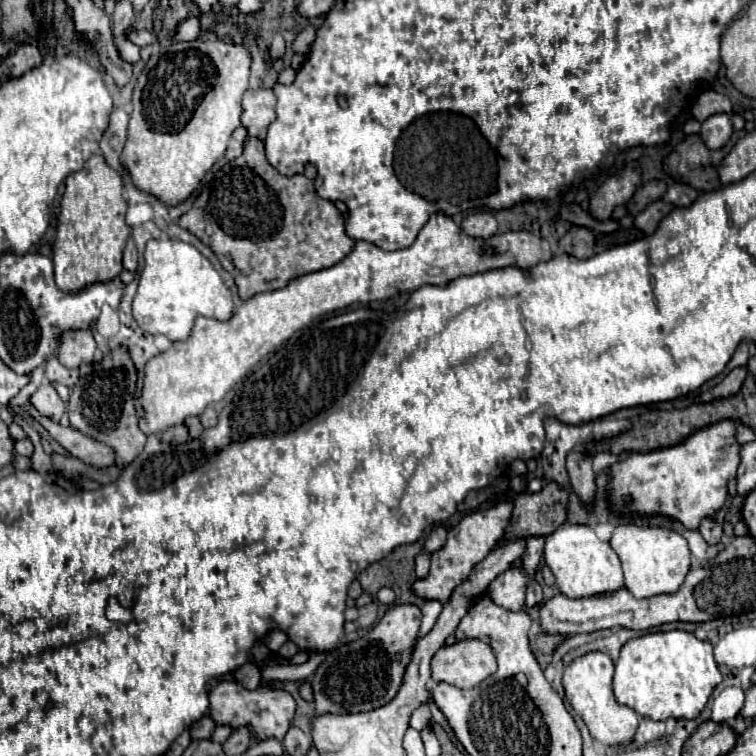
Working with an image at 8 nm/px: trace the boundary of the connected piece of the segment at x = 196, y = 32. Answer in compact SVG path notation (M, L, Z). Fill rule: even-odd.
M190 18L190 20L186 20L178 26L178 32L176 32L174 40L194 40L194 38L200 36L200 32L202 32L200 22L196 18Z

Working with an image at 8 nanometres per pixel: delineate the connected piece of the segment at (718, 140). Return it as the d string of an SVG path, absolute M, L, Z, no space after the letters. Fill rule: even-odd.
M714 114L702 122L702 140L712 150L724 146L724 142L728 142L732 134L733 128L728 114Z

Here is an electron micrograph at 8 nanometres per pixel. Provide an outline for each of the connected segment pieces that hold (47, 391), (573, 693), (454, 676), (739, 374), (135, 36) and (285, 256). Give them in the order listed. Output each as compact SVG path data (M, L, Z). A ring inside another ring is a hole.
M42 384L30 398L30 404L44 416L52 418L52 420L60 420L64 410L66 410L66 404L60 400L60 396L56 394L56 388L52 384Z
M588 652L578 658L574 658L566 668L562 676L562 686L566 690L566 698L572 704L574 712L584 720L594 740L616 746L616 744L628 744L638 728L638 714L616 702L612 694L612 676L614 676L614 662L604 652Z
M474 638L444 646L432 658L432 680L448 682L462 690L474 688L494 670L496 658L490 646Z
M734 368L720 384L716 384L708 392L704 392L700 396L700 402L710 402L714 398L724 398L724 396L730 396L730 394L736 394L740 390L744 378L746 378L746 368Z
M130 28L130 30L126 32L126 38L128 38L132 44L136 44L136 46L146 46L146 44L156 42L156 36L154 36L152 32L148 32L148 30L134 30L134 28Z
M248 138L244 142L244 154L226 164L220 176L216 176L214 170L206 174L206 178L202 180L200 196L194 200L192 208L180 216L178 224L204 240L216 254L228 254L232 258L232 264L242 274L230 262L226 262L224 268L234 276L242 300L248 300L260 292L282 288L296 276L330 268L346 258L354 248L354 240L346 236L344 220L336 206L328 200L322 200L316 194L312 180L308 180L304 174L296 174L292 178L282 176L266 160L264 144L254 138Z

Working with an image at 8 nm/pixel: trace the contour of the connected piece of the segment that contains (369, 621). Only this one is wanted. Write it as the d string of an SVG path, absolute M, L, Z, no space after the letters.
M370 602L368 606L358 608L358 612L360 612L358 626L362 626L362 628L370 628L370 626L376 624L376 620L378 620L378 604L376 604L376 602Z

